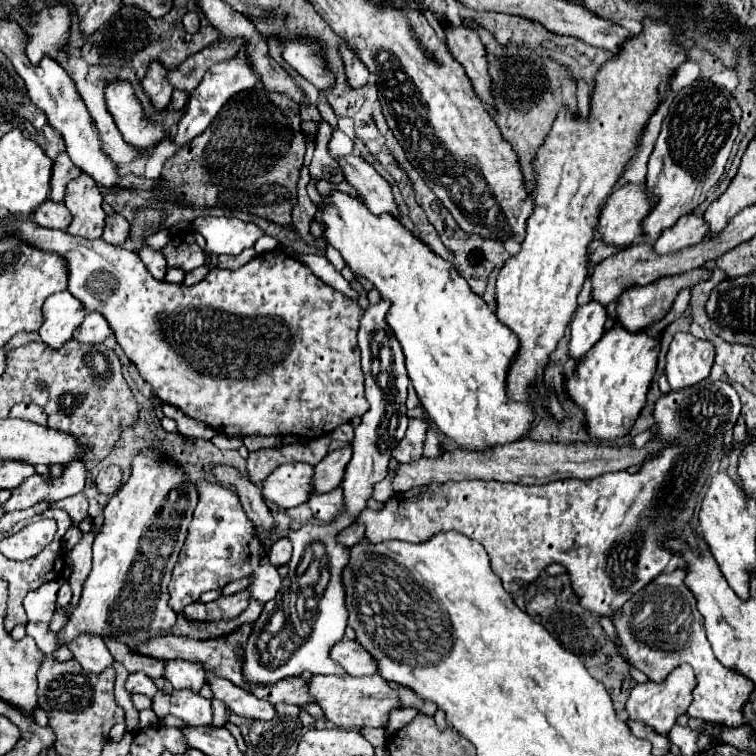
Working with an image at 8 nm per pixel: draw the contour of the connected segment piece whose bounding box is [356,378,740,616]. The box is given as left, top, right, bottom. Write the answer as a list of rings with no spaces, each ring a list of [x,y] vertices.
[[[706,378],[696,386],[678,392],[672,390],[656,400],[654,440],[662,440],[666,446],[656,456],[644,460],[636,474],[614,472],[590,480],[570,478],[544,486],[522,486],[510,482],[502,484],[496,480],[464,480],[442,484],[430,482],[394,494],[386,500],[386,504],[382,504],[380,510],[364,508],[356,520],[366,526],[366,538],[374,544],[384,540],[422,542],[444,530],[462,532],[486,548],[494,574],[502,580],[504,590],[510,594],[534,582],[546,566],[558,562],[566,568],[580,604],[596,616],[612,616],[630,596],[634,596],[668,566],[672,550],[666,540],[680,538],[684,528],[690,524],[694,508],[710,482],[710,468],[722,458],[724,446],[732,436],[732,428],[738,416],[740,398],[736,390],[726,382],[712,382]]]

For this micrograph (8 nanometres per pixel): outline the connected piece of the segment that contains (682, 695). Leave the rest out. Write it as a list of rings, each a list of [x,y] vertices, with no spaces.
[[[680,664],[662,684],[654,684],[654,682],[638,684],[630,692],[630,698],[626,702],[626,710],[630,714],[630,720],[644,722],[646,726],[654,728],[658,734],[668,736],[668,732],[676,724],[678,716],[686,714],[686,710],[690,706],[690,700],[692,700],[692,682],[694,682],[692,668],[688,664]]]

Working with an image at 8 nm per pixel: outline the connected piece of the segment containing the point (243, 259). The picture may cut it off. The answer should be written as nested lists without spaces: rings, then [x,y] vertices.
[[[248,248],[248,250],[242,252],[240,256],[218,256],[218,266],[220,266],[220,268],[230,268],[230,270],[234,270],[234,268],[240,268],[240,266],[244,266],[246,262],[250,262],[254,256],[256,256],[256,250],[254,250],[254,248]]]

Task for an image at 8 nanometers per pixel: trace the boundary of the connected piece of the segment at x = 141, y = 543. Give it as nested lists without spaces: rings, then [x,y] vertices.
[[[144,448],[142,454],[136,456],[132,462],[132,476],[128,478],[128,482],[106,504],[104,526],[94,538],[92,570],[82,586],[78,606],[70,612],[66,624],[58,632],[56,648],[68,646],[74,638],[82,634],[112,638],[128,646],[138,646],[154,636],[170,634],[170,630],[176,626],[176,612],[168,606],[168,584],[178,560],[178,552],[186,538],[186,528],[192,520],[192,512],[198,502],[198,492],[194,484],[184,478],[184,472],[178,466],[158,464],[154,460],[156,454],[158,450]]]

